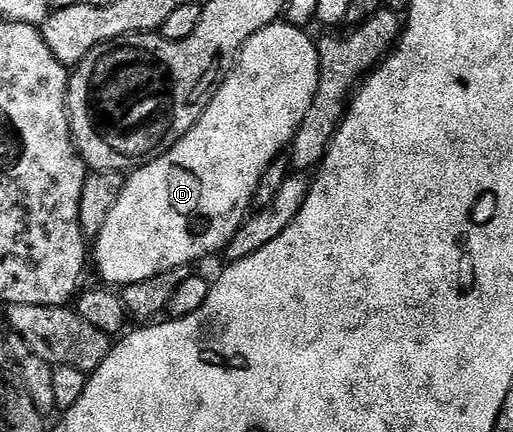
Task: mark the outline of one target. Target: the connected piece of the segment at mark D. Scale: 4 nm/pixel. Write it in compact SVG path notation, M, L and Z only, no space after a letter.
M287 22L271 24L269 28L264 28L258 34L254 34L246 42L244 49L240 51L240 57L232 67L231 74L222 82L218 94L214 94L210 106L204 111L202 118L198 118L194 127L170 151L162 154L156 160L151 160L149 164L141 164L125 179L122 194L118 202L114 202L114 210L110 210L110 218L106 218L106 226L102 226L102 230L94 238L94 264L96 260L96 268L100 271L101 278L105 280L101 280L105 285L123 286L134 282L146 282L146 278L154 278L154 274L162 274L166 270L175 268L188 268L195 260L200 260L203 256L212 256L216 251L217 255L228 247L230 238L234 238L234 234L244 225L250 215L255 192L258 190L263 172L291 145L298 126L302 126L302 118L306 118L306 110L310 110L310 102L314 102L314 94L318 90L318 78L320 77L320 56L316 52L317 41L311 40L308 34L305 29L295 28Z

